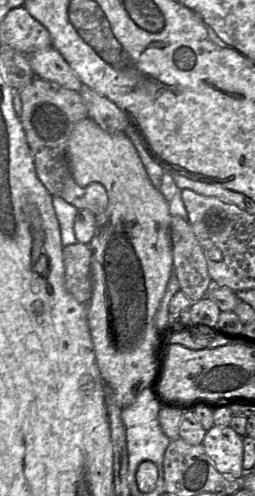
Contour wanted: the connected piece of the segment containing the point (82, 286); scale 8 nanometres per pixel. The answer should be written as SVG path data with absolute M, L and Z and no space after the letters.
M79 243L63 247L64 285L66 290L82 305L91 298L91 263L87 244Z

